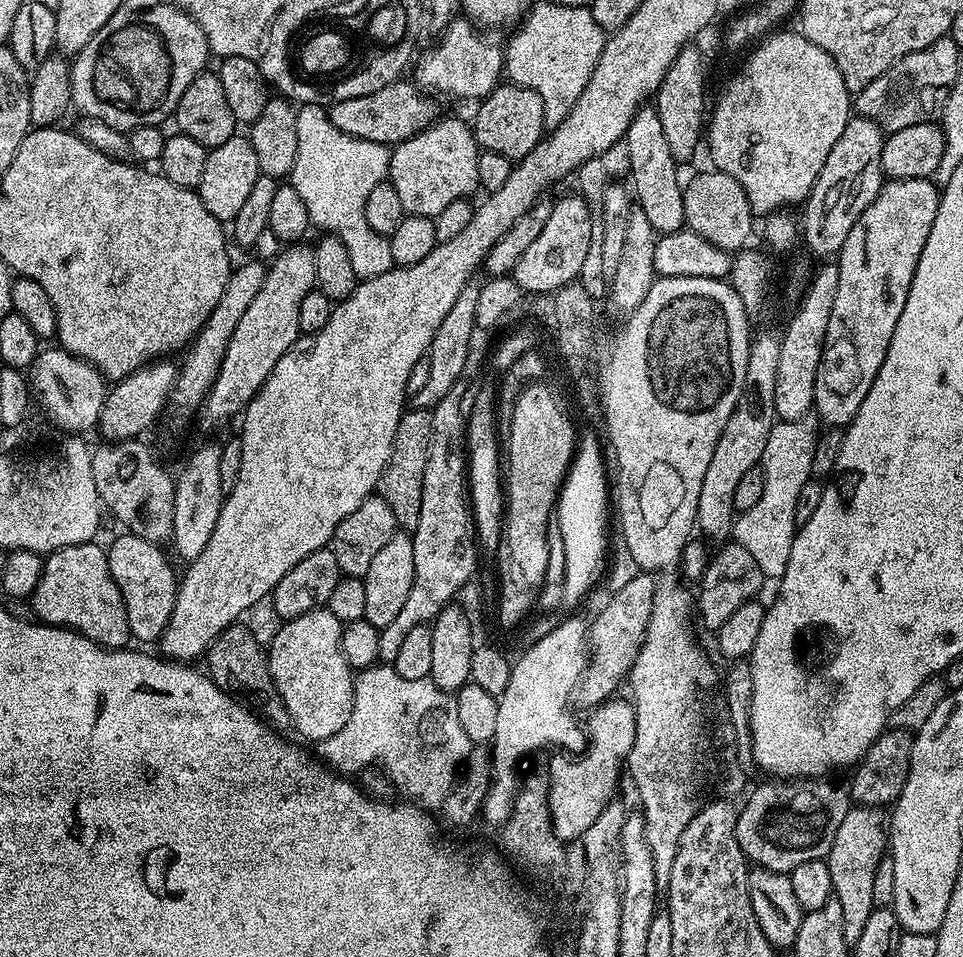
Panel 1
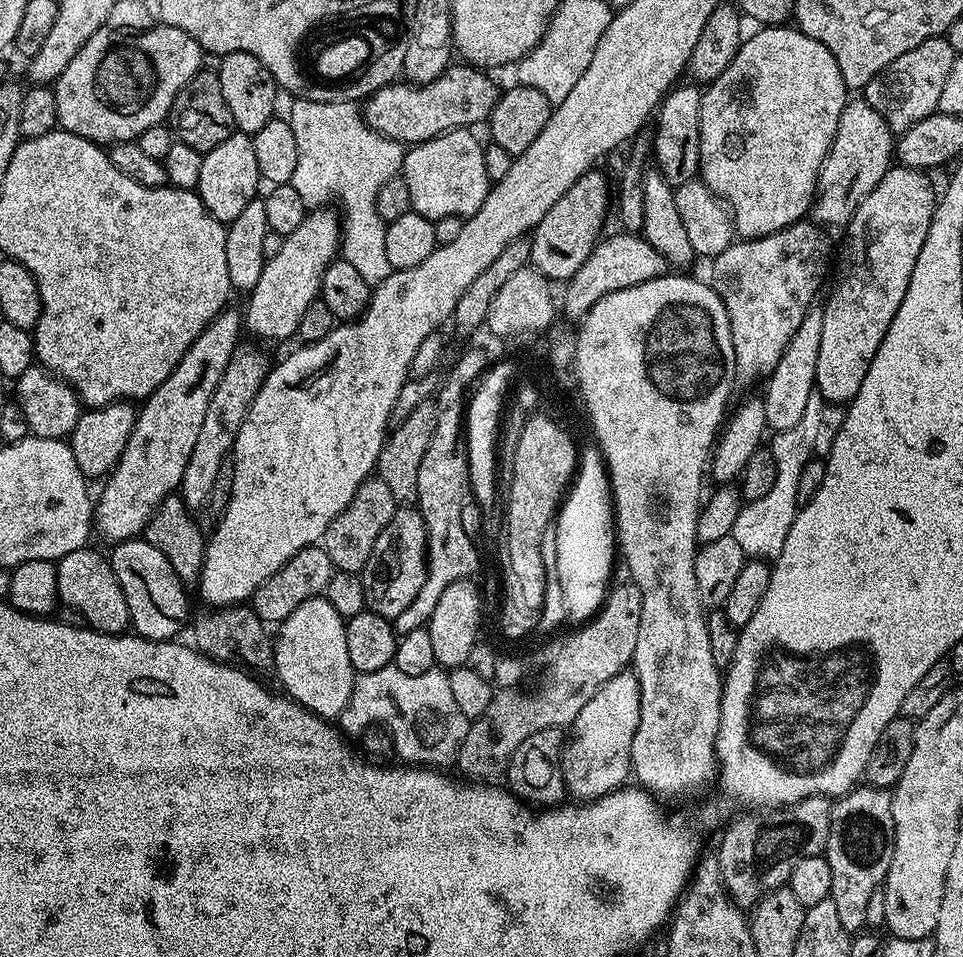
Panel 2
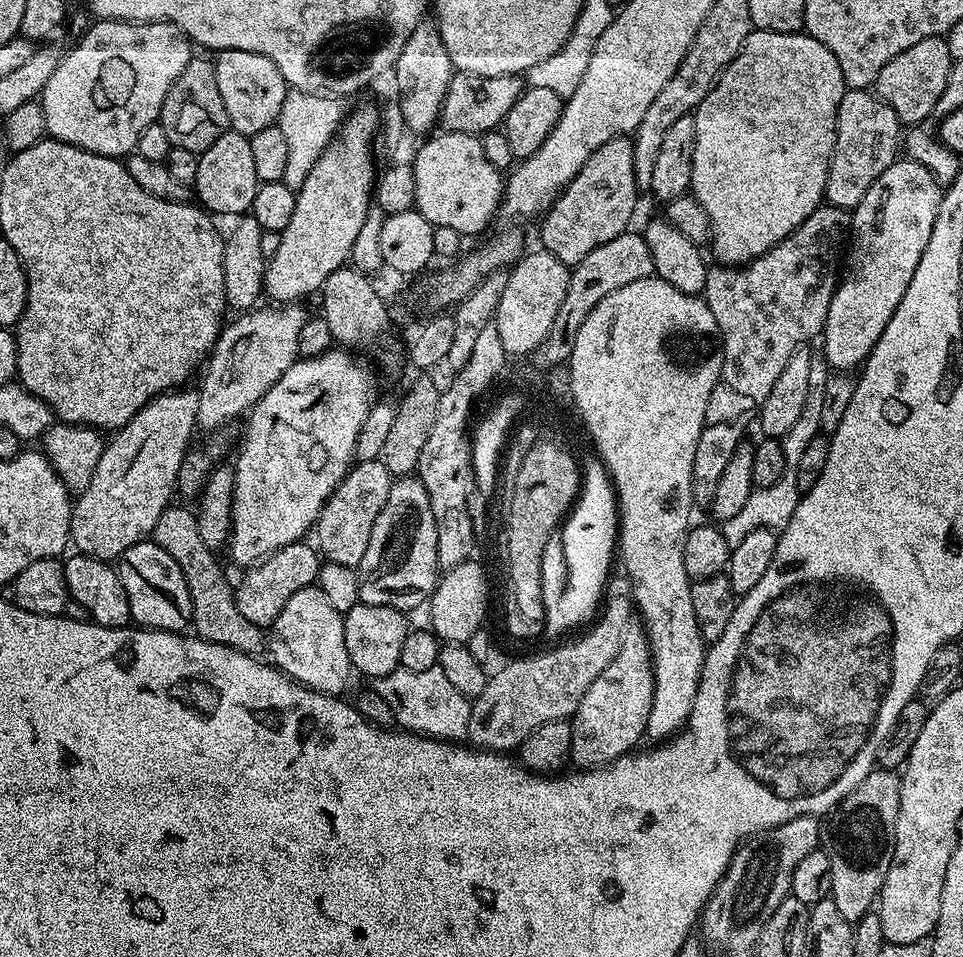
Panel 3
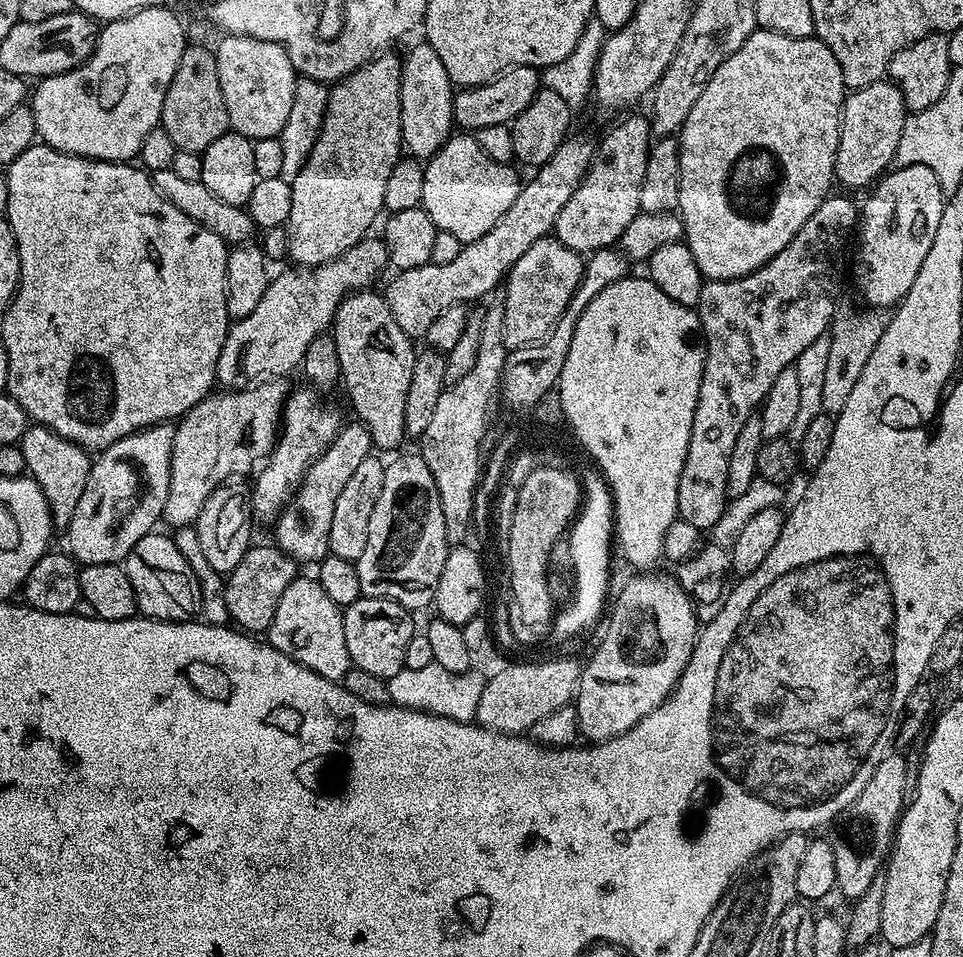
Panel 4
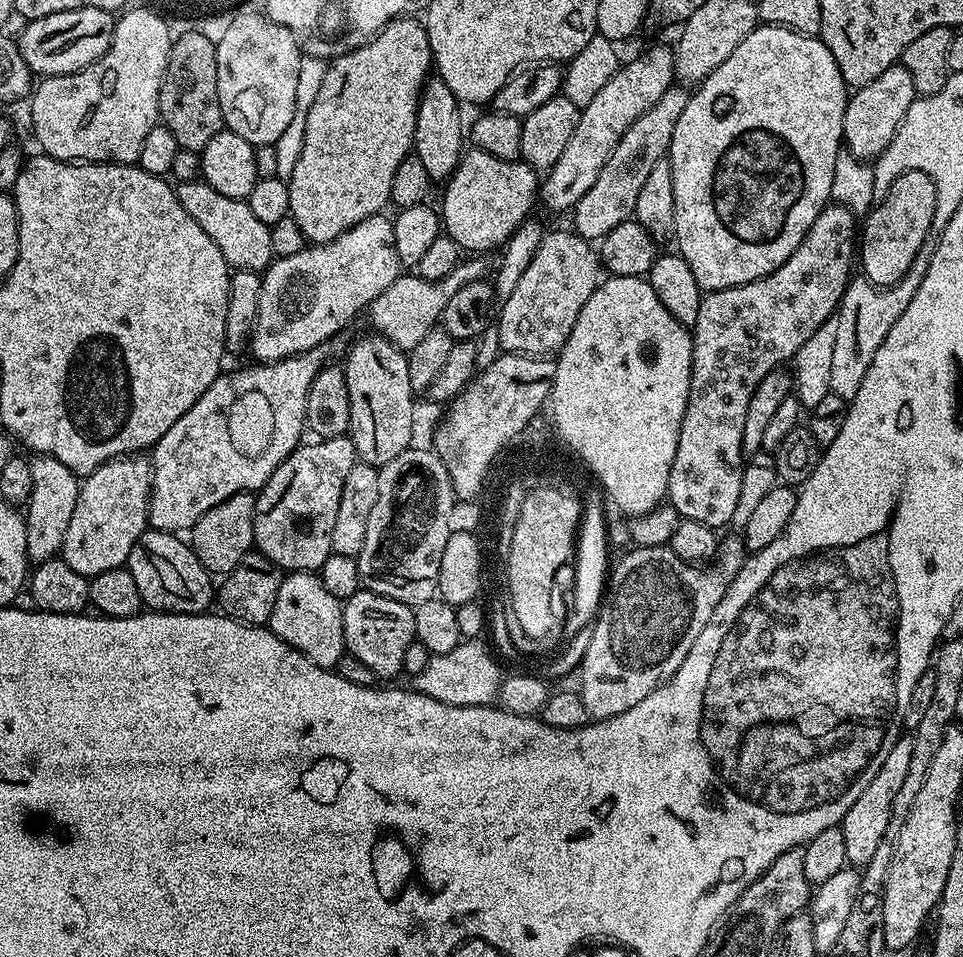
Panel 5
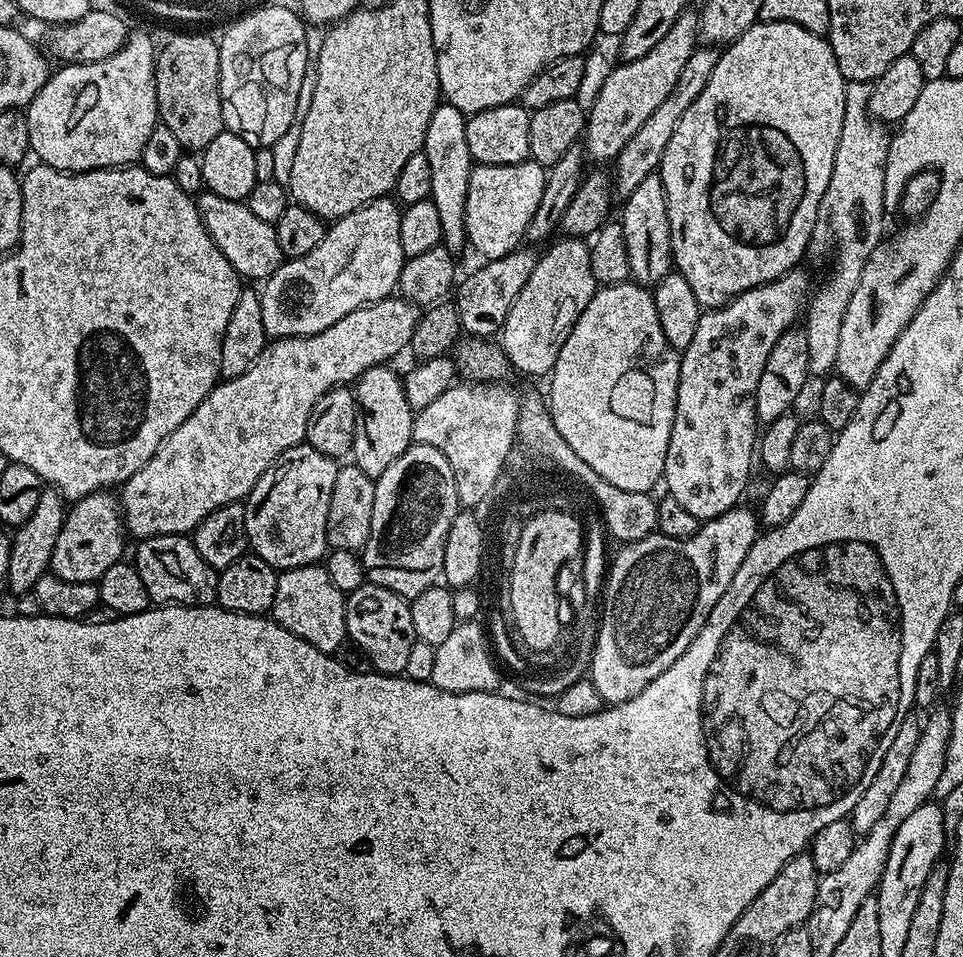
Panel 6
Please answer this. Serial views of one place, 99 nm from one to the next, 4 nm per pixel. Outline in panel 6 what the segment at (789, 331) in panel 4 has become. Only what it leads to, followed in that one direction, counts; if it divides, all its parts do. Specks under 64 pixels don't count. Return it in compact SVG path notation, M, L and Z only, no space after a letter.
M800 268L792 269L778 279L771 280L770 283L760 284L758 287L736 296L735 299L728 304L723 304L720 308L709 308L701 311L698 318L698 330L694 330L694 339L690 342L690 346L686 346L686 350L680 357L680 381L678 382L678 394L676 395L676 413L674 414L674 426L670 430L670 446L666 446L666 462L664 463L662 484L663 487L668 487L665 488L667 495L672 496L674 502L678 502L678 506L682 506L682 510L694 514L694 518L698 518L702 522L726 514L726 510L737 507L743 501L740 499L743 498L744 491L748 488L748 475L752 472L752 460L754 464L754 453L758 448L758 421L756 418L758 382L762 378L766 358L770 358L770 350L774 350L774 342L778 342L778 338L782 338L785 330L793 327L801 319L802 313L805 311L808 298L808 293L806 294L808 278L801 270Z

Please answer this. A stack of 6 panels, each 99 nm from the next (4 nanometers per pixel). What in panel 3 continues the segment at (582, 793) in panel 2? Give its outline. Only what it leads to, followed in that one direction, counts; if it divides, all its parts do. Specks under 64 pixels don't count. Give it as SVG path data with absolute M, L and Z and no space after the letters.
M630 626L624 631L618 654L612 659L610 666L606 666L606 670L602 670L602 674L598 674L598 678L590 682L590 690L582 694L582 702L578 702L575 712L570 717L572 722L571 763L577 769L587 770L603 768L613 764L619 756L627 756L639 745L636 743L640 739L642 741L645 739L653 698L654 674L652 673L652 652L648 648L648 634L643 627Z

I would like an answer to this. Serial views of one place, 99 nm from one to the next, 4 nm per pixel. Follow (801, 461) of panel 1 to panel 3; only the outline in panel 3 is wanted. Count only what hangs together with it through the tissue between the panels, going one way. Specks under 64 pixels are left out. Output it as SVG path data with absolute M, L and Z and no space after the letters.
M820 358L813 359L810 366L810 382L806 390L806 402L802 405L802 415L799 416L798 422L794 422L794 426L790 426L790 430L782 438L787 467L772 486L755 489L750 494L750 498L746 498L746 506L742 506L742 511L737 516L723 521L722 531L729 546L742 542L742 538L746 538L746 534L750 534L750 530L758 530L759 528L783 530L790 522L802 495L800 487L796 484L795 468L798 466L798 458L802 458L802 453L805 452L810 438L821 435L822 398L826 398L824 387L829 375L830 369L827 363Z

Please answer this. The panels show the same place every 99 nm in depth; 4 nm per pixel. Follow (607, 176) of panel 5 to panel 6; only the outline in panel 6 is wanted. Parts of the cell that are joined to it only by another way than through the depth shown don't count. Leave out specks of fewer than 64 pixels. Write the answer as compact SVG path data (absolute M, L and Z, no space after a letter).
M697 47L696 51L690 54L690 58L686 58L686 66L682 66L682 74L678 74L678 82L674 86L674 90L670 90L670 94L666 94L666 102L662 102L662 106L658 106L658 110L654 110L654 114L650 114L650 118L646 118L646 122L642 122L638 134L634 134L634 138L630 138L630 142L626 142L624 149L616 155L614 192L617 197L628 197L634 190L634 186L638 186L638 182L642 182L642 178L653 175L659 169L662 154L666 154L666 146L669 144L682 114L686 114L686 110L690 110L694 98L698 98L698 94L702 94L706 82L710 82L710 74L714 74L717 55L715 47Z

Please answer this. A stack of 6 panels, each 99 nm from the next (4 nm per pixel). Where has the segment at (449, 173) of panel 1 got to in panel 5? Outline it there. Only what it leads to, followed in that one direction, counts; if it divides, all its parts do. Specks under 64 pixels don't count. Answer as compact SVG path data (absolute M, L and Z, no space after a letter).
M472 146L460 157L460 165L452 171L443 185L444 197L438 203L438 211L443 231L451 240L468 254L484 254L503 249L508 240L516 233L518 226L533 215L532 207L538 204L538 172L523 160L503 160L486 154L481 148Z

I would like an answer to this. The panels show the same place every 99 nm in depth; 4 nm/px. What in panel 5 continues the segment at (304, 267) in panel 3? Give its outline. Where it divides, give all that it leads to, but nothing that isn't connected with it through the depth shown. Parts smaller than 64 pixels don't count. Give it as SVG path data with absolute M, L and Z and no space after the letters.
M401 18L392 20L371 38L363 41L360 47L352 49L345 56L335 57L325 67L322 87L319 88L318 95L314 97L314 106L310 106L310 110L306 114L306 138L302 142L302 154L298 154L298 162L294 162L294 170L286 177L288 193L290 194L289 213L292 219L298 222L298 230L302 230L305 241L309 245L330 242L346 230L358 226L358 222L362 222L371 216L379 216L385 211L384 207L389 207L392 198L390 186L394 186L394 173L398 170L398 165L413 151L416 143L416 115L418 114L420 91L424 89L425 83L429 79L428 68L430 72L433 67L428 29L421 21L419 24L416 20L419 19Z

